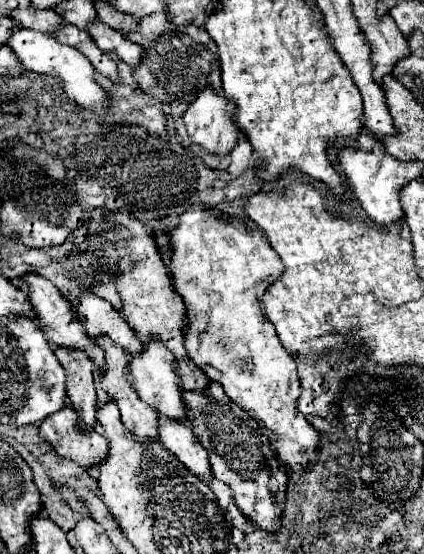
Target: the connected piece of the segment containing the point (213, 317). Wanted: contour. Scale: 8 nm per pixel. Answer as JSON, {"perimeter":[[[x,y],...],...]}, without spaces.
{"perimeter":[[[193,205],[179,217],[179,225],[171,233],[171,269],[173,287],[187,305],[187,329],[185,347],[189,357],[203,373],[215,383],[225,387],[227,397],[247,411],[267,433],[271,449],[281,467],[291,471],[307,469],[317,461],[319,431],[299,413],[297,399],[301,395],[301,383],[297,377],[295,359],[283,349],[275,327],[265,315],[263,295],[283,275],[283,263],[271,249],[267,237],[257,227],[247,227],[237,217],[217,217],[215,211]]]}

